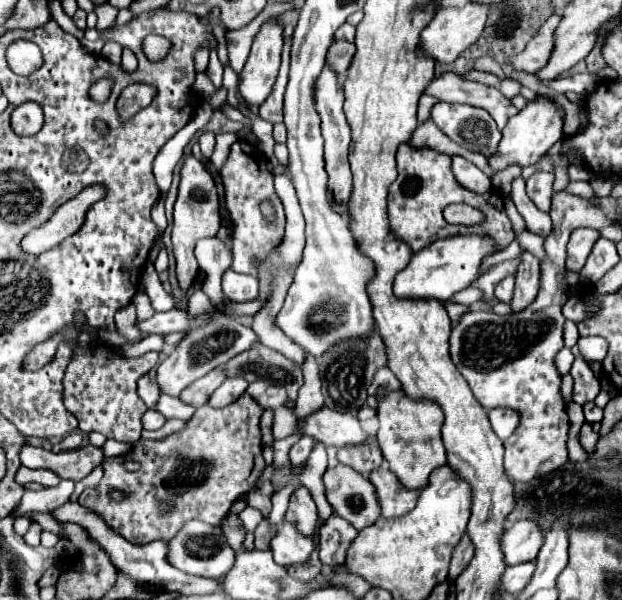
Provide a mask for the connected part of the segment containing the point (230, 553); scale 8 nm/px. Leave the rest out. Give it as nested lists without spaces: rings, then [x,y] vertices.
[[[188,521],[182,525],[182,529],[168,541],[168,563],[184,573],[190,575],[202,575],[210,579],[224,577],[230,567],[234,565],[236,551],[228,545],[226,535],[222,531],[222,525],[208,525],[204,521]]]

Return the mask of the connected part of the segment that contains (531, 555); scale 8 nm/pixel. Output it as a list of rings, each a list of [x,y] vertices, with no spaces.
[[[524,519],[508,527],[502,535],[502,551],[506,555],[506,565],[534,561],[542,547],[542,527],[532,519]]]

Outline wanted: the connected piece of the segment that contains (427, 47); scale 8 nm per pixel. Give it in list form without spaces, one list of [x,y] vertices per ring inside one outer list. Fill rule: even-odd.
[[[466,3],[464,7],[440,7],[434,15],[434,19],[428,23],[428,27],[422,31],[422,49],[432,55],[436,61],[452,63],[462,51],[466,51],[470,45],[474,45],[484,31],[484,23],[488,19],[488,5],[484,3]]]

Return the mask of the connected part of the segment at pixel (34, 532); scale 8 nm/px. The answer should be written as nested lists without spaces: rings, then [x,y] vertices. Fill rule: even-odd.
[[[32,521],[30,531],[24,535],[24,541],[26,541],[28,545],[32,545],[32,547],[38,547],[38,545],[40,545],[40,533],[42,533],[42,527]]]

